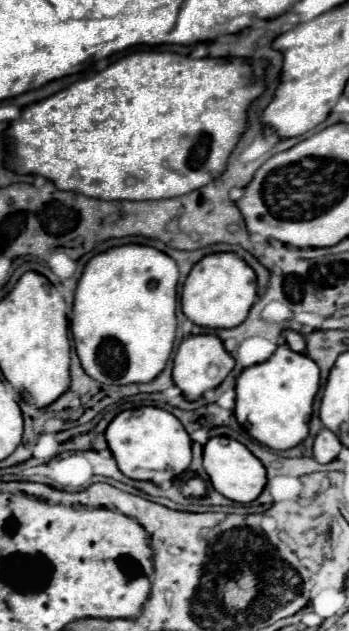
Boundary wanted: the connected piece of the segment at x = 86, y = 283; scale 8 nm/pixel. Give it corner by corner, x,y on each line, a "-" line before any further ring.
126,244
94,256
78,282
72,336
84,372
100,384
152,382
166,366
176,336
178,266
152,246

